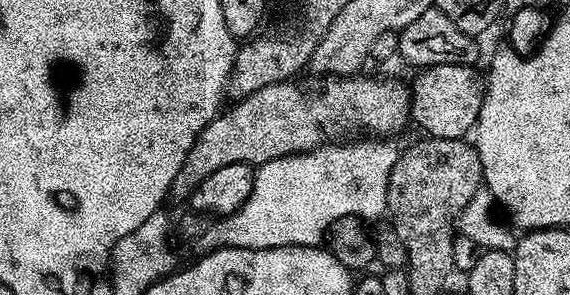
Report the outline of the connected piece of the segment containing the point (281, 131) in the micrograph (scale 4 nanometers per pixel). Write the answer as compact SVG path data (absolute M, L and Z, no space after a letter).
M331 77L326 80L327 83L323 88L320 89L316 95L306 95L301 88L295 84L295 81L288 81L286 83L274 83L273 85L265 85L261 89L251 92L250 95L240 98L239 103L236 107L231 107L224 110L222 113L215 116L212 119L209 126L201 132L199 136L193 141L193 145L189 149L189 153L185 153L185 161L181 165L181 169L177 169L177 177L173 177L173 185L169 192L170 202L184 203L186 204L190 200L191 196L195 194L195 191L201 185L201 181L205 181L205 177L209 177L209 173L217 173L217 169L221 169L225 165L233 165L234 163L249 163L252 165L258 165L264 163L265 161L273 161L277 157L285 157L286 155L300 155L303 151L311 151L315 147L326 144L329 137L343 137L346 131L363 131L359 133L372 133L375 135L386 135L394 136L394 131L399 131L402 129L406 123L409 123L411 119L411 93L408 84L405 82L398 83L395 79L359 79L360 77Z

